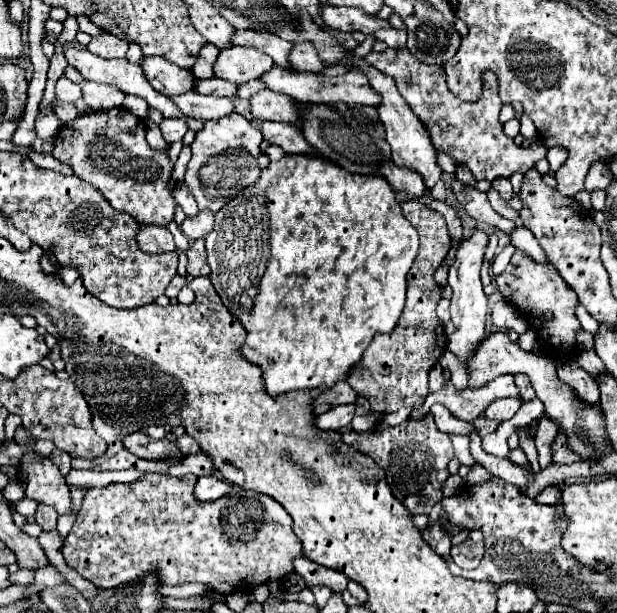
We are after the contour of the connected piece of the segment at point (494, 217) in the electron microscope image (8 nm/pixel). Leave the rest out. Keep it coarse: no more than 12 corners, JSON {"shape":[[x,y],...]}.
{"shape":[[452,179],[458,203],[472,219],[510,235],[514,221],[490,207],[486,193]]}

